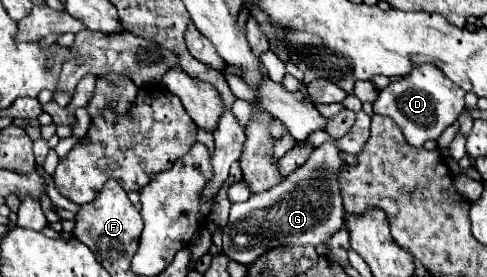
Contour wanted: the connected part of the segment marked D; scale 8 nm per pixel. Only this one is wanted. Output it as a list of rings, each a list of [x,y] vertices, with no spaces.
[[[421,64],[409,76],[391,82],[385,90],[379,92],[379,98],[373,104],[373,112],[389,116],[405,134],[411,146],[423,146],[427,140],[437,140],[447,126],[451,126],[465,108],[465,92],[441,74],[439,68],[431,64]]]

